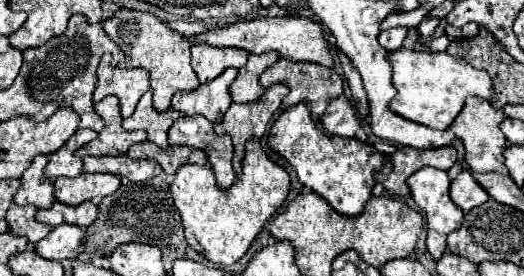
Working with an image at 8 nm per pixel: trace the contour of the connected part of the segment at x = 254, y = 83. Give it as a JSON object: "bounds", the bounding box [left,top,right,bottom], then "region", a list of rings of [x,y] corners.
{"bounds":[229,52,277,104],"region":[[[269,52],[269,54],[261,54],[261,56],[249,56],[247,64],[243,68],[239,68],[235,82],[229,86],[229,94],[231,100],[237,104],[251,104],[257,102],[257,98],[261,98],[261,94],[265,92],[259,84],[259,76],[263,74],[265,68],[273,66],[277,62],[277,54]]]}

